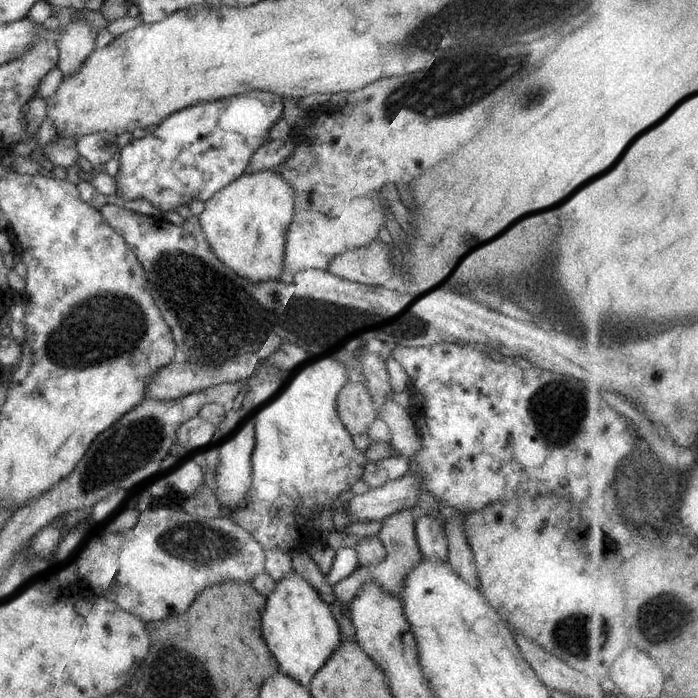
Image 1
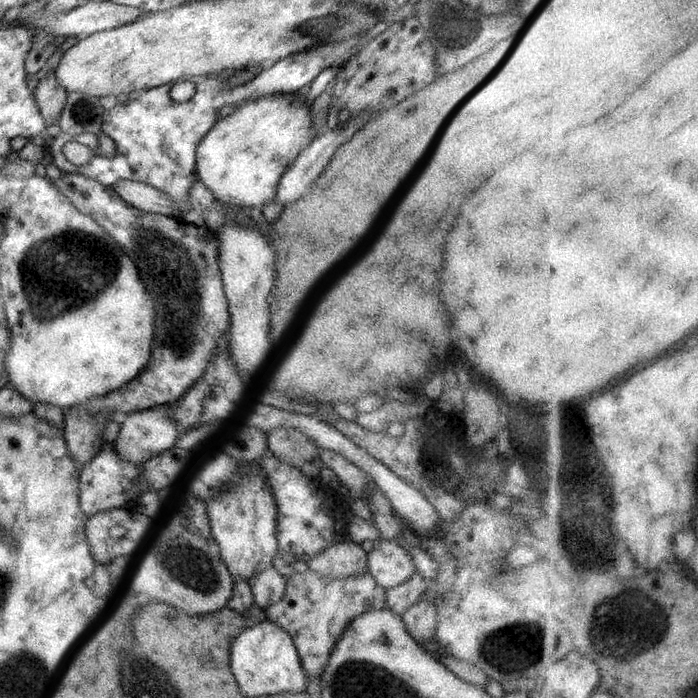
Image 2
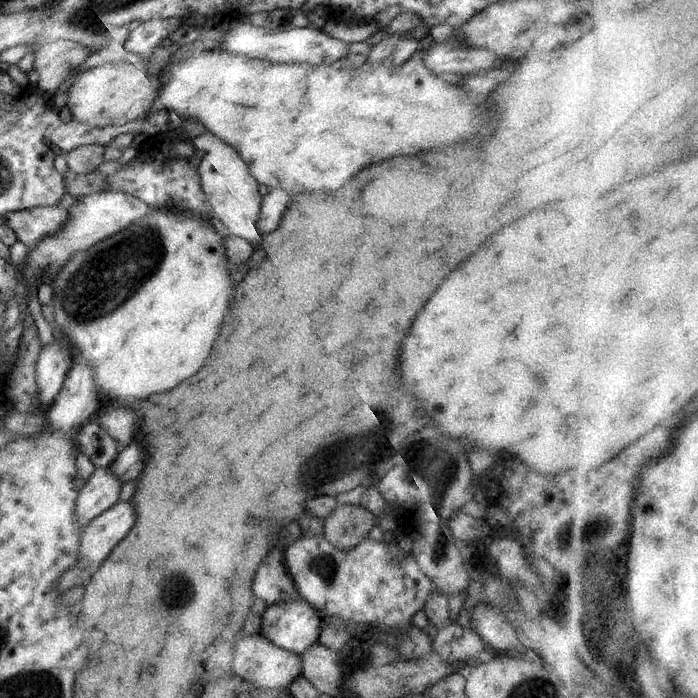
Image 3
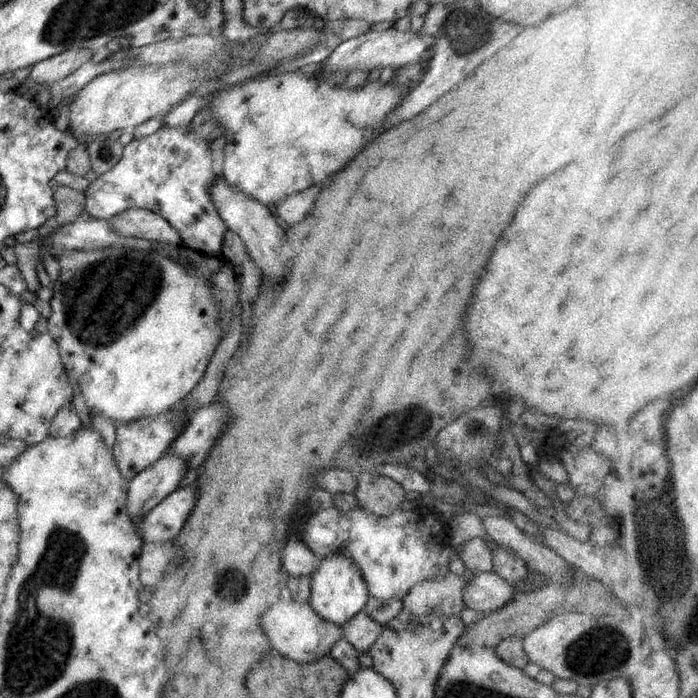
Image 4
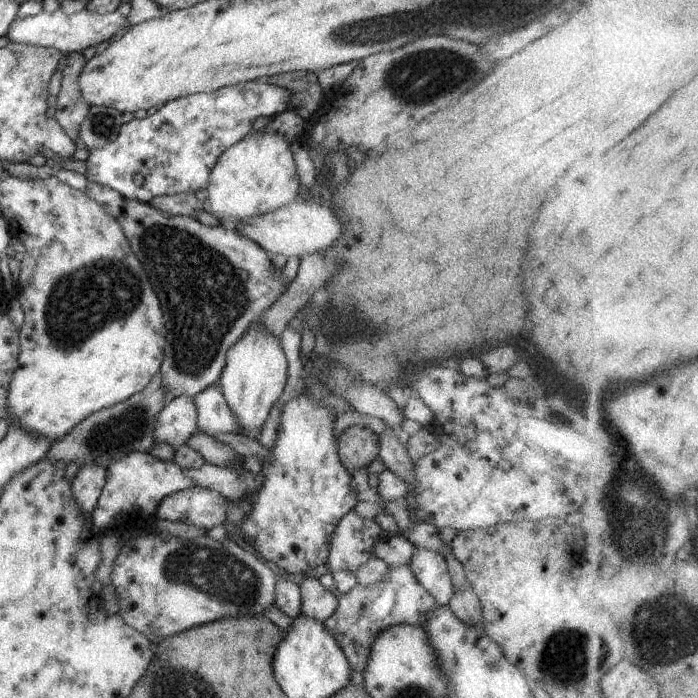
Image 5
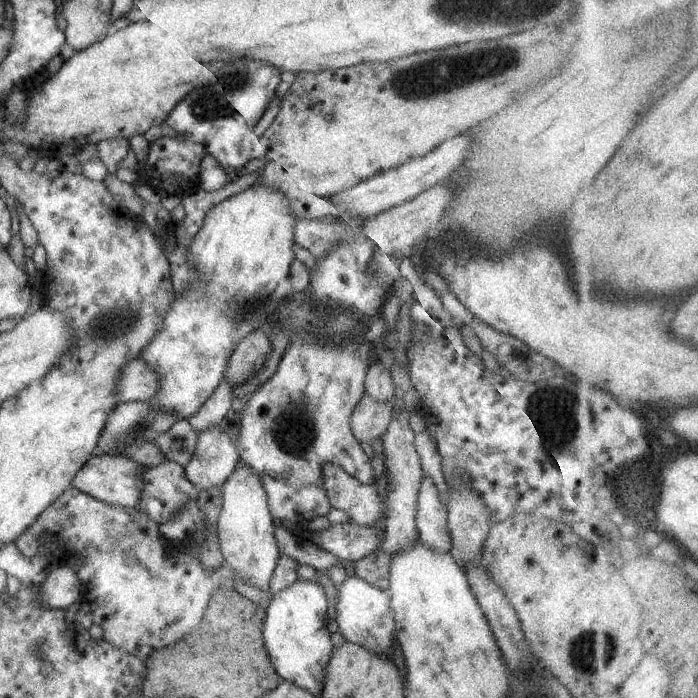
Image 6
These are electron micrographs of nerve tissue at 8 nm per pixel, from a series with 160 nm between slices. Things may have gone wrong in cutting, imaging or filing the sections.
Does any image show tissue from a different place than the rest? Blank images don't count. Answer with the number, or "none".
none

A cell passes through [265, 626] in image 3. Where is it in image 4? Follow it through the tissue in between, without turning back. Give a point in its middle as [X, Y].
[338, 592]

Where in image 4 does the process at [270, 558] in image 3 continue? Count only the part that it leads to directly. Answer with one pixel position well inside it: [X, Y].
[298, 559]

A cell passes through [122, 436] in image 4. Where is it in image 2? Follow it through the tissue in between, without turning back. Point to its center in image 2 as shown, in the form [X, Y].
[179, 260]

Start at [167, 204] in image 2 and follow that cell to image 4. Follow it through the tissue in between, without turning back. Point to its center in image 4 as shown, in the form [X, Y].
[146, 225]

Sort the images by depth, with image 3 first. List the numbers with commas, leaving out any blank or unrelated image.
3, 4, 2, 5, 1, 6

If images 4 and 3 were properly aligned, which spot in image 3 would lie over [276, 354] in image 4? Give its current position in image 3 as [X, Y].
[258, 364]

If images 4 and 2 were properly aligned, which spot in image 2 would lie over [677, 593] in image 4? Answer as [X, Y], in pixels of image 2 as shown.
[595, 598]

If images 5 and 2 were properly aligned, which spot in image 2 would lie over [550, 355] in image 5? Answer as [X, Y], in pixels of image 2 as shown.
[508, 341]

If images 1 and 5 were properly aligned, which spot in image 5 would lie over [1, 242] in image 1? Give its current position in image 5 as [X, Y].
[2, 227]

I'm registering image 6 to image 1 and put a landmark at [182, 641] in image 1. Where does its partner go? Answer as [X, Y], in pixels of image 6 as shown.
[192, 669]

